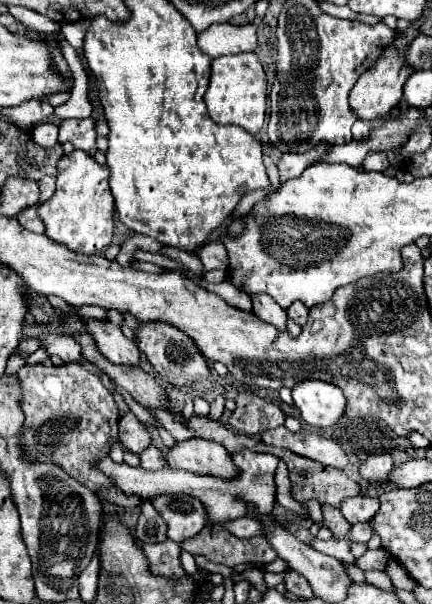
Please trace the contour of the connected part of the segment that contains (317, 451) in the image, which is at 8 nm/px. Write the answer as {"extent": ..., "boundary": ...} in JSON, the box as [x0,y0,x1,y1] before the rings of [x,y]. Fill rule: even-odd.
{"extent":[261,429,349,469],"boundary":[[[271,429],[271,433],[263,433],[261,439],[267,445],[285,447],[293,453],[299,453],[301,457],[319,461],[327,467],[343,469],[349,463],[347,455],[343,453],[343,449],[335,441],[325,439],[325,437],[311,433],[307,429],[301,429],[297,433],[291,433],[287,429]]]}

